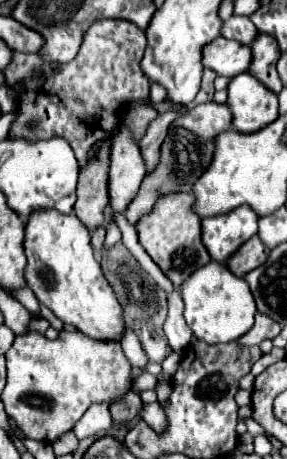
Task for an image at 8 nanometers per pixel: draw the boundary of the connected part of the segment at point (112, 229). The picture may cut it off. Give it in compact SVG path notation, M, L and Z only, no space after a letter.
M114 220L106 222L106 242L104 242L104 244L110 248L110 246L114 246L118 240L120 240L120 230L118 230L116 222L114 222Z

